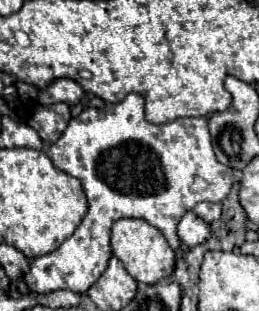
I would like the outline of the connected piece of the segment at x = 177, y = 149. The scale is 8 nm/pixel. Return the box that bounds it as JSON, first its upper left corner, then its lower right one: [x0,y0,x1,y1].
[24,94,232,294]

